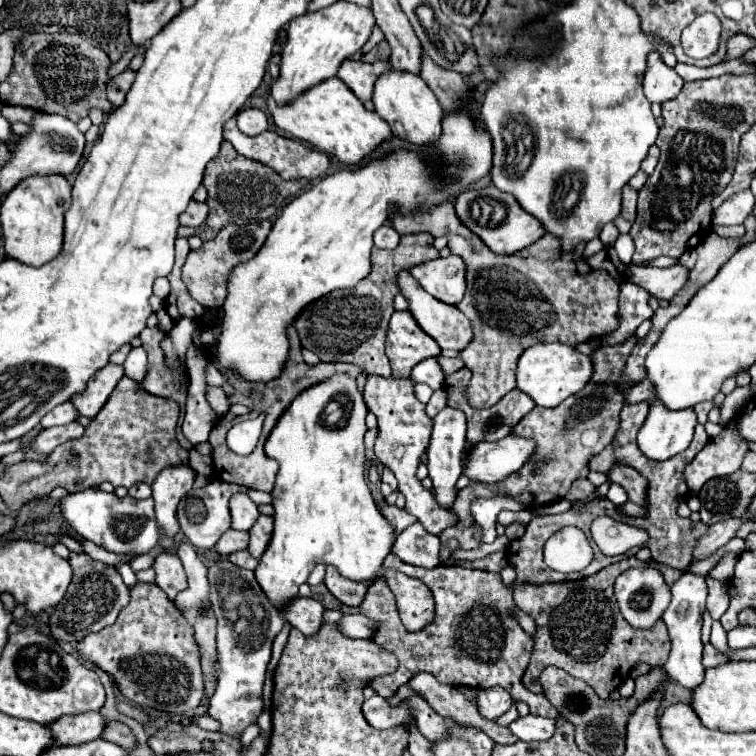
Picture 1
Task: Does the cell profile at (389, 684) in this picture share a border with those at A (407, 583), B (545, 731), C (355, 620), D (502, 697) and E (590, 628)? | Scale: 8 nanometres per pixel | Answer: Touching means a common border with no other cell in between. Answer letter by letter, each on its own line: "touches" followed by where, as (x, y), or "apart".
A: touches (395, 597)
B: touches (542, 716)
C: touches (372, 620)
D: touches (498, 686)
E: touches (525, 670)

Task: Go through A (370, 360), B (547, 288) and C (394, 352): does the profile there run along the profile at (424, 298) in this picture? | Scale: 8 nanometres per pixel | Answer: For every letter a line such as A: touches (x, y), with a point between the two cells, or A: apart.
A: touches (397, 279)
B: touches (470, 324)
C: touches (423, 330)

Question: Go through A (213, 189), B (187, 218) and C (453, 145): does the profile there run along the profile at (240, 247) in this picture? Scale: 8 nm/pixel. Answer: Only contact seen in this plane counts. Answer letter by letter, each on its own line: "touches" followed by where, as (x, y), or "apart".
A: touches (235, 223)
B: apart
C: touches (240, 263)

